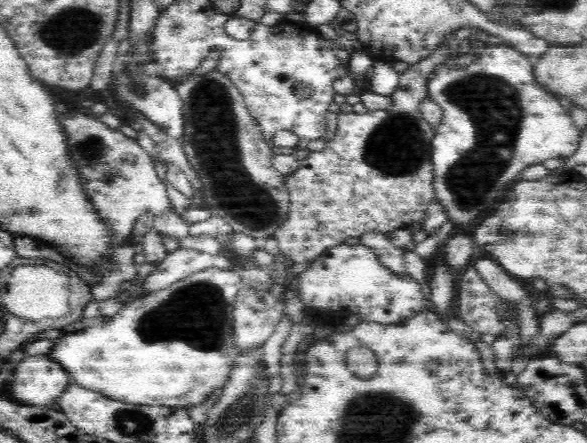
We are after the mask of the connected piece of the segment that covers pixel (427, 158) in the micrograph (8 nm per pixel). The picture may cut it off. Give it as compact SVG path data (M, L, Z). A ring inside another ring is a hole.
M442 53L430 54L419 62L410 64L409 68L403 74L399 74L397 90L389 96L391 97L391 101L393 101L393 106L389 110L368 110L365 114L357 114L355 112L337 113L337 132L335 132L335 136L331 140L327 141L326 147L321 152L310 152L307 158L299 161L299 168L295 172L285 175L286 188L290 197L290 209L286 221L282 222L281 226L278 226L274 232L274 238L277 240L280 250L280 260L289 259L297 265L309 265L319 259L326 252L325 250L329 250L331 246L339 246L341 242L347 242L349 238L359 238L363 234L367 234L367 232L387 235L387 232L393 232L395 228L411 227L411 224L414 222L423 223L425 221L427 208L429 208L429 204L431 204L431 201L435 197L435 189L433 189L434 168L432 162L432 141L434 140L435 126L423 119L419 104L422 100L428 98L427 85L430 76L436 69L436 66L441 64L442 59Z

